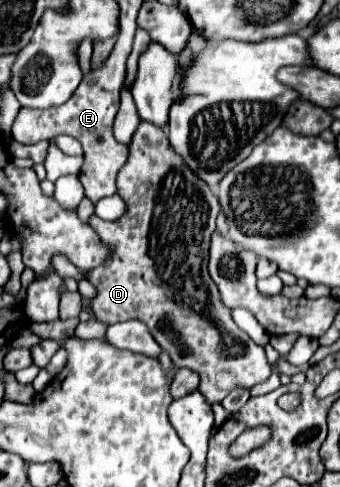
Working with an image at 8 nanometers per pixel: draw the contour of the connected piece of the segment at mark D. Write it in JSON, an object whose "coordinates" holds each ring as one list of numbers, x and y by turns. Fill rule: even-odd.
{"coordinates":[[142,121,128,147,130,157,118,173,118,195,128,205,126,215,116,221,104,221,96,215,90,219,92,229,102,237,102,241,114,247,114,255,106,265,82,271,84,279,96,287,96,297,90,303,92,313,106,325,128,319,142,321,176,367,188,367,200,375,198,391,206,397,206,401,210,405,222,403,222,399,236,387,252,389,254,385,264,383,272,375,272,367,266,359,264,347,256,345,242,329,238,329,230,309,224,307,220,299,216,283,212,283,212,277,208,275,210,235,216,229,220,203,210,187,186,167,180,155,172,151,160,127]]}

